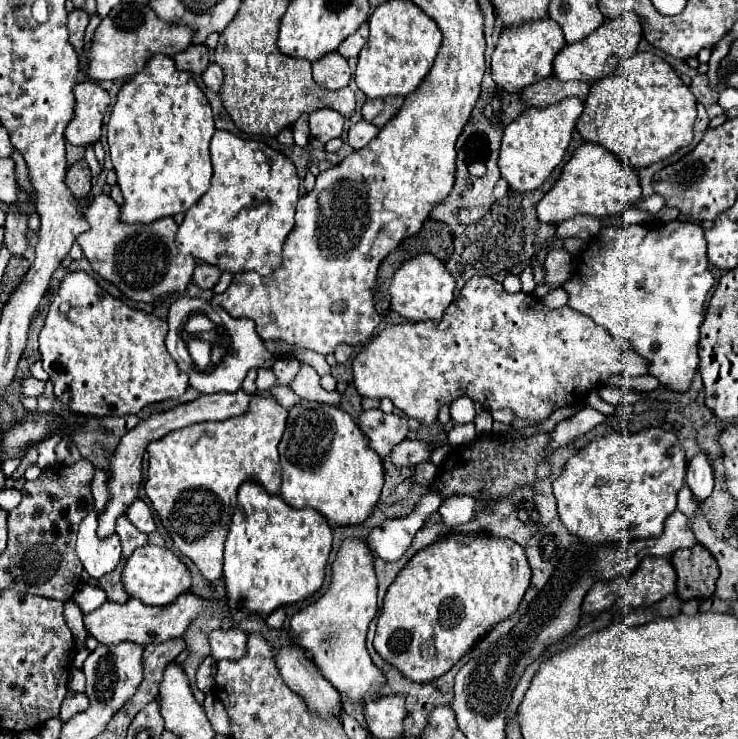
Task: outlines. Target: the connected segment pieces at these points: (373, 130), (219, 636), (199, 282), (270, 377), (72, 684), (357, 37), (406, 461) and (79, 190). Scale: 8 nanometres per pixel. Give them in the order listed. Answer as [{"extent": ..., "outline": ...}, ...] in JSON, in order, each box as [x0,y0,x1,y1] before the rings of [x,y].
[{"extent":[348,120,378,150],"outline":[[[360,120],[360,122],[356,122],[354,126],[350,126],[350,130],[348,130],[348,144],[354,148],[354,150],[360,150],[360,148],[364,148],[374,136],[378,134],[378,128],[374,126],[374,124],[370,124],[370,122],[366,122],[366,120]]]},{"extent":[208,628,246,660],"outline":[[[230,628],[230,630],[212,630],[208,634],[208,642],[210,642],[210,650],[212,650],[212,658],[214,660],[238,660],[242,658],[242,654],[246,652],[246,634],[238,628]]]},{"extent":[192,264,220,290],"outline":[[[198,264],[192,274],[192,282],[202,290],[210,290],[218,282],[218,278],[220,278],[220,272],[214,270],[214,266],[202,266],[202,264]]]},{"extent":[256,368,276,392],"outline":[[[260,368],[258,370],[258,378],[256,378],[256,388],[258,392],[262,390],[270,390],[272,386],[276,386],[276,374],[272,372],[272,368]]]},{"extent":[68,668,84,692],"outline":[[[72,668],[72,678],[68,682],[68,688],[74,692],[84,692],[84,672],[80,668]]]},{"extent":[338,22,368,58],"outline":[[[364,22],[352,36],[348,36],[348,38],[340,44],[338,52],[340,52],[344,58],[356,58],[356,56],[360,54],[362,46],[366,44],[366,40],[368,40],[368,24]]]},{"extent":[390,438,438,468],"outline":[[[406,438],[398,446],[394,446],[394,450],[390,452],[390,458],[398,468],[416,466],[416,464],[426,462],[430,458],[430,452],[432,452],[434,446],[438,446],[438,444],[430,444],[430,442],[422,442],[422,440],[408,440]]]},{"extent":[66,160,92,200],"outline":[[[78,160],[68,168],[66,186],[70,188],[70,192],[74,192],[76,200],[86,200],[90,196],[88,192],[92,188],[92,172],[84,160]]]}]

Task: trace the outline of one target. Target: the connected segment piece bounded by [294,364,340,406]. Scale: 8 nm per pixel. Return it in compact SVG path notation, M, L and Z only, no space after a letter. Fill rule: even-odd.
M301 364L298 374L294 378L294 392L304 400L316 400L324 404L340 404L338 392L326 392L320 386L320 376L308 364Z

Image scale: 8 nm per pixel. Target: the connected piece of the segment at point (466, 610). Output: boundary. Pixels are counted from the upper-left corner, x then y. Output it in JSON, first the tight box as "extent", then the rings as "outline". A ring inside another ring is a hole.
{"extent":[374,534,532,682],"outline":[[[450,534],[446,536],[444,540],[440,542],[434,542],[430,546],[426,546],[424,550],[420,550],[408,564],[406,568],[396,576],[396,580],[392,582],[392,586],[388,588],[386,596],[384,596],[384,604],[382,604],[382,612],[378,616],[378,626],[376,626],[376,636],[374,636],[374,648],[376,652],[394,668],[398,668],[402,672],[404,678],[412,680],[412,682],[430,682],[430,680],[436,680],[440,678],[442,674],[446,674],[476,642],[478,638],[482,640],[484,634],[488,634],[498,622],[510,618],[518,604],[522,602],[528,586],[530,586],[530,578],[532,578],[532,570],[528,566],[528,560],[526,560],[526,554],[522,550],[522,546],[518,546],[514,540],[508,540],[508,538],[494,538],[494,536],[488,536],[488,534]]]}

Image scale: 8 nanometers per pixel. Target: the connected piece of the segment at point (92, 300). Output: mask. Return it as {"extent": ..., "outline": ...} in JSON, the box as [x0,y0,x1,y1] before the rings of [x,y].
{"extent":[40,270,188,416],"outline":[[[82,270],[68,272],[50,302],[46,322],[40,330],[42,364],[54,384],[56,398],[74,414],[126,416],[138,414],[148,404],[182,396],[188,388],[188,378],[164,346],[166,332],[168,326],[164,320],[130,308],[108,292],[98,294],[98,282],[90,274]]]}

